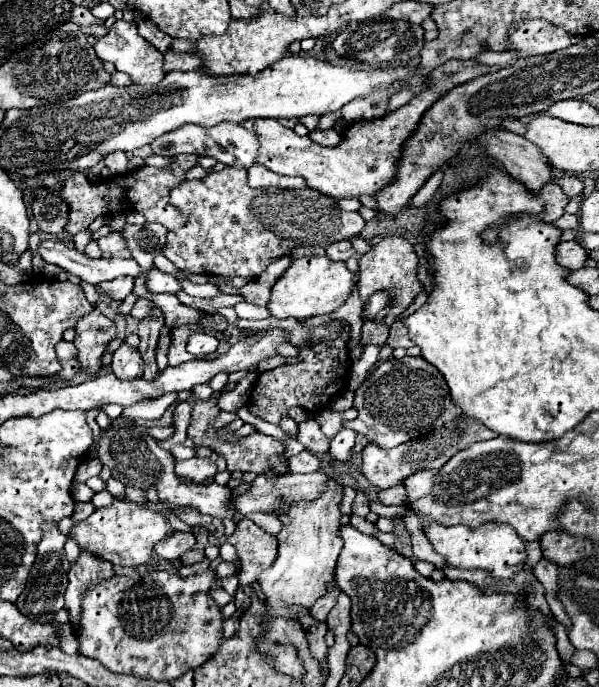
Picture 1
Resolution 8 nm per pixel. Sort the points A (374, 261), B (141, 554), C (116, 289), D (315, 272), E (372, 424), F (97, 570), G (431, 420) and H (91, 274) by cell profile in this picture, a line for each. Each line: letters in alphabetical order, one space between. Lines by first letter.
A
B
C
D
E G
F
H

